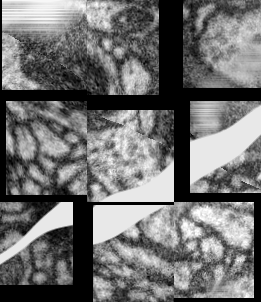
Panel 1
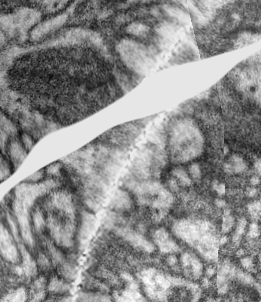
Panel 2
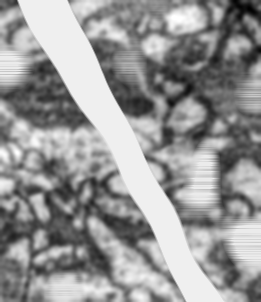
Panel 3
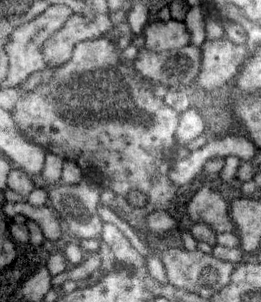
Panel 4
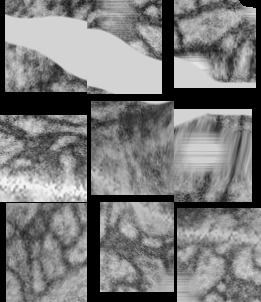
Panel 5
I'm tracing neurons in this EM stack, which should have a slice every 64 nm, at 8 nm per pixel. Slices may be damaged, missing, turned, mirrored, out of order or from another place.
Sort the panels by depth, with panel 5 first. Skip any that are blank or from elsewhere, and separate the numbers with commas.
5, 4, 3, 2, 1

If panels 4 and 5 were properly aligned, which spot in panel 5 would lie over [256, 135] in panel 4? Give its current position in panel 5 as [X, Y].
[72, 276]

